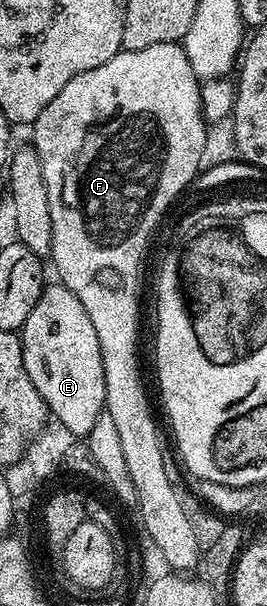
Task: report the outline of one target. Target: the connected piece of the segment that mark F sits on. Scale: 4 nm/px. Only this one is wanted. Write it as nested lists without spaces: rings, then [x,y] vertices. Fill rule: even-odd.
[[[162,42],[154,46],[146,46],[146,50],[134,50],[125,52],[123,50],[116,53],[114,58],[102,62],[102,66],[94,66],[94,70],[86,70],[58,94],[54,94],[54,102],[38,114],[38,118],[31,125],[32,131],[31,143],[36,149],[40,165],[42,166],[42,178],[46,182],[46,198],[50,206],[50,222],[52,223],[52,250],[50,253],[50,264],[56,267],[59,283],[67,286],[72,293],[82,302],[86,314],[90,314],[90,323],[94,326],[94,334],[98,334],[98,346],[102,354],[102,370],[104,371],[104,381],[106,382],[106,394],[104,395],[104,407],[106,415],[113,419],[114,427],[118,430],[118,438],[122,445],[122,458],[126,458],[126,470],[130,470],[130,482],[134,482],[134,499],[138,501],[140,510],[138,515],[143,530],[148,531],[150,539],[156,543],[156,548],[160,551],[160,556],[169,564],[169,569],[177,573],[184,574],[201,563],[202,551],[198,542],[194,540],[193,529],[185,517],[181,504],[179,504],[176,488],[170,486],[170,481],[166,475],[166,453],[164,453],[164,444],[160,441],[160,428],[156,425],[156,416],[152,413],[152,404],[148,401],[148,392],[144,389],[144,380],[140,377],[140,263],[144,260],[144,251],[148,248],[148,239],[152,236],[152,231],[156,228],[156,223],[164,216],[164,211],[171,209],[175,205],[178,194],[189,182],[196,177],[197,172],[201,171],[204,160],[204,147],[208,144],[209,125],[204,119],[202,102],[200,101],[201,81],[194,74],[190,62],[184,53],[183,43]]]

